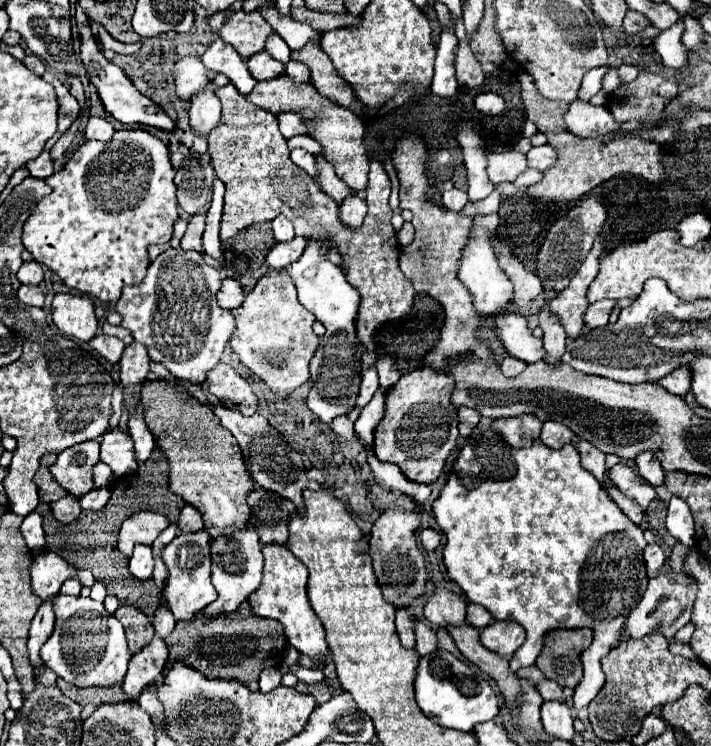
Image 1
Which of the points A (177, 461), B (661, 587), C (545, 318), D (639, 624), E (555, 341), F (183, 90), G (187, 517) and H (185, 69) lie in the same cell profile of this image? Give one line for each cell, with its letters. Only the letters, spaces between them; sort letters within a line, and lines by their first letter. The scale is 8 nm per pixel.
A
B D
C E
F H
G

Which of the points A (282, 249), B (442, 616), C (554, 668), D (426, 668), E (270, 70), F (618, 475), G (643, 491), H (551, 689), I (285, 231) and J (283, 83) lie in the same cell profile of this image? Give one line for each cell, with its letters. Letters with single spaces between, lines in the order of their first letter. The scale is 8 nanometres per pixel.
A
B
C
D
E
F G
H
I
J

